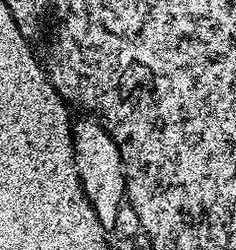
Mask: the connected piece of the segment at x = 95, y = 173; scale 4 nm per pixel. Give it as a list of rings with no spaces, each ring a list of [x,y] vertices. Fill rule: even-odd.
[[[83,116],[72,121],[74,163],[78,167],[78,175],[86,199],[90,199],[90,207],[94,207],[94,215],[98,215],[98,223],[102,223],[106,231],[112,231],[116,220],[120,217],[120,208],[125,208],[126,205],[122,155],[103,124],[95,116]]]

